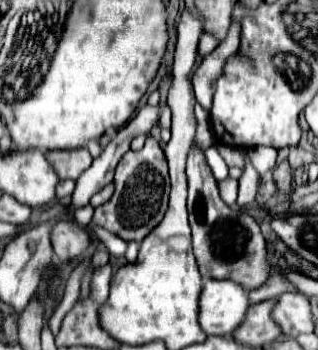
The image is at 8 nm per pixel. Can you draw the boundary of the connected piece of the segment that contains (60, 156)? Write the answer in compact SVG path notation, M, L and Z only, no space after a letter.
M86 148L48 152L46 158L54 166L54 170L58 172L58 176L62 180L66 180L66 178L76 180L92 164L92 156L90 156L90 152Z

